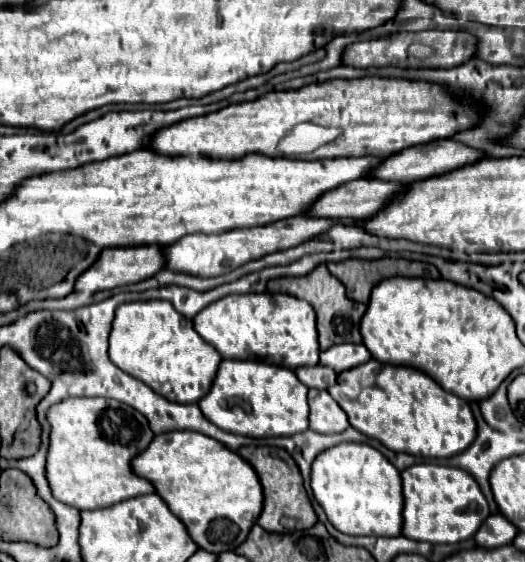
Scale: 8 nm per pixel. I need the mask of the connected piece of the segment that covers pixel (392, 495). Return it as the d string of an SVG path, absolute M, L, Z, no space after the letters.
M343 442L321 452L311 466L311 490L329 522L349 536L399 536L403 494L397 468L373 446Z

